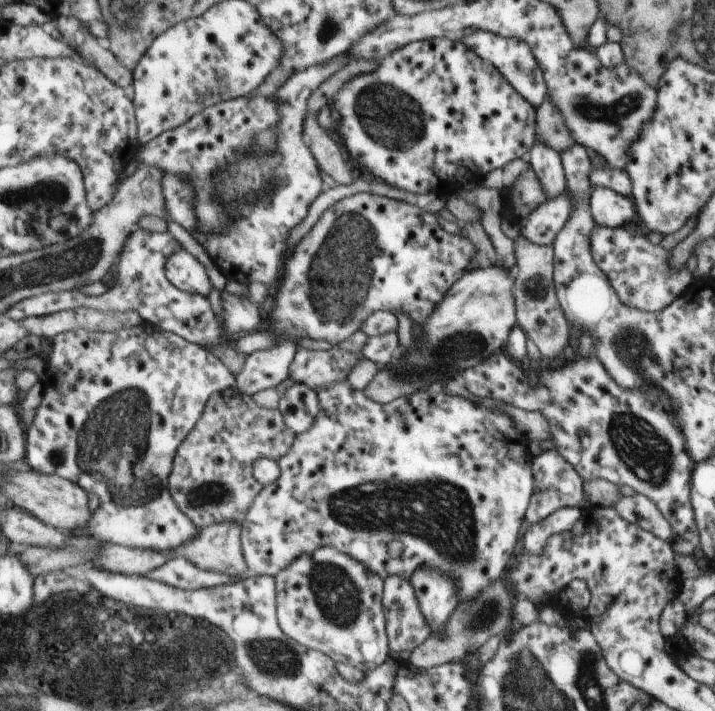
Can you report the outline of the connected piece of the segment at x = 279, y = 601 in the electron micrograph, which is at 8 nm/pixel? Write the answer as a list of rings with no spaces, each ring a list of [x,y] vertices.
[[[321,547],[310,555],[300,554],[300,557],[273,578],[276,592],[276,623],[285,636],[309,650],[322,652],[335,663],[346,663],[362,672],[375,669],[385,662],[387,638],[383,630],[381,577],[367,570],[363,563],[333,547]]]

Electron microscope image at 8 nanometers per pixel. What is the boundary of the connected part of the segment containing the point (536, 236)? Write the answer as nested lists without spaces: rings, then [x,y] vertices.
[[[565,191],[553,200],[546,200],[529,213],[525,220],[518,222],[518,232],[529,242],[549,246],[566,224],[573,209],[572,195],[567,195]]]

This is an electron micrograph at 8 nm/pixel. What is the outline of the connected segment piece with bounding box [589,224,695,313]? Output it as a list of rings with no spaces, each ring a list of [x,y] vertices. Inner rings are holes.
[[[597,224],[589,235],[590,253],[596,265],[605,274],[609,284],[616,292],[618,299],[629,308],[645,311],[648,313],[659,312],[675,298],[679,297],[688,286],[693,286],[694,270],[683,267],[673,271],[669,266],[669,252],[659,245],[652,245],[645,236],[641,236],[639,230],[629,231],[621,227],[602,227]]]

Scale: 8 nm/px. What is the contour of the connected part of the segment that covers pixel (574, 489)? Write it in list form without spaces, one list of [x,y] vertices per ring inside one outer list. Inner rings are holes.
[[[544,450],[540,454],[533,456],[532,473],[534,474],[534,493],[532,494],[525,522],[527,525],[539,522],[552,512],[561,507],[577,507],[583,509],[584,492],[582,490],[583,480],[557,451]]]

